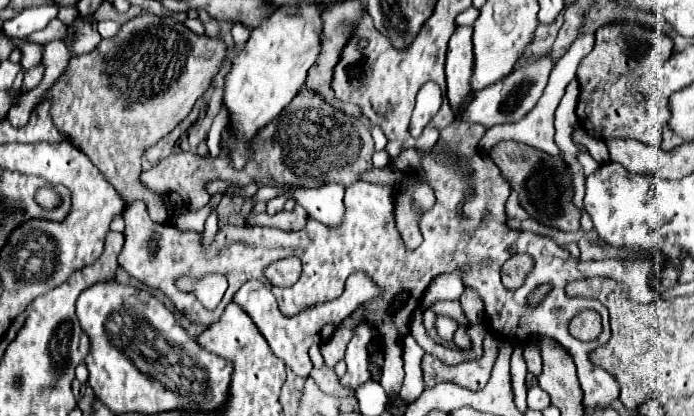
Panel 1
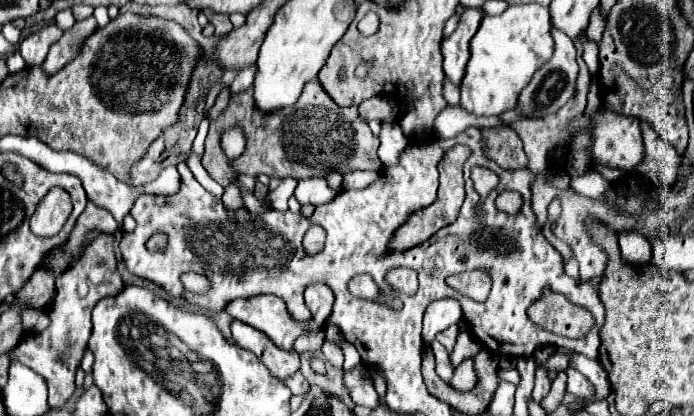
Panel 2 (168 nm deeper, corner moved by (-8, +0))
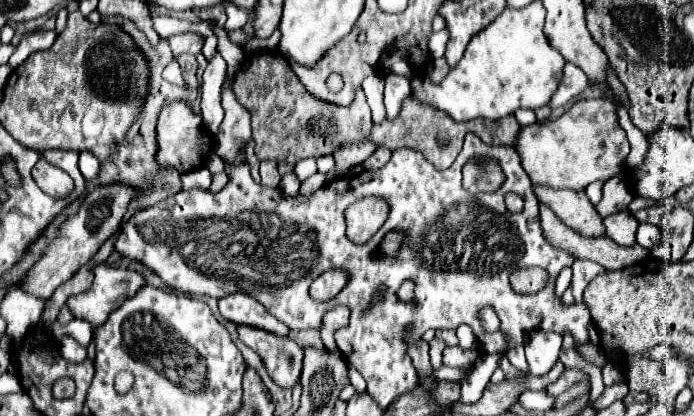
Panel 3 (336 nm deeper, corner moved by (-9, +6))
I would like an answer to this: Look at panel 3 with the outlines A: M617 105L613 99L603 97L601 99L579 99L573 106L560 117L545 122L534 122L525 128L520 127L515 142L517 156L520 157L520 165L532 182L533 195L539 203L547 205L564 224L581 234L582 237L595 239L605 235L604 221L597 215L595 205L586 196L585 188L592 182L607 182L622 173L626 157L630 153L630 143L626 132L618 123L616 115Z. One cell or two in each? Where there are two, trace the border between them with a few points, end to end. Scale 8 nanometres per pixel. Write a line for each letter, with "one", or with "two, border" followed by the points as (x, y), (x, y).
A: two, border (533, 185), (538, 184), (554, 188), (584, 191)

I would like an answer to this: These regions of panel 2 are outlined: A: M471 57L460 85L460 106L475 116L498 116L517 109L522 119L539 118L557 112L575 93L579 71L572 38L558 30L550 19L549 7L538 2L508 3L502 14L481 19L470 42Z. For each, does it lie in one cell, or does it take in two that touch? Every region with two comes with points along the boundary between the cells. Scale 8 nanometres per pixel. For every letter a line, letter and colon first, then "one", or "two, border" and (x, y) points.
A: two, border (551, 20), (549, 22), (549, 35), (553, 42), (551, 54), (518, 92), (514, 108)

